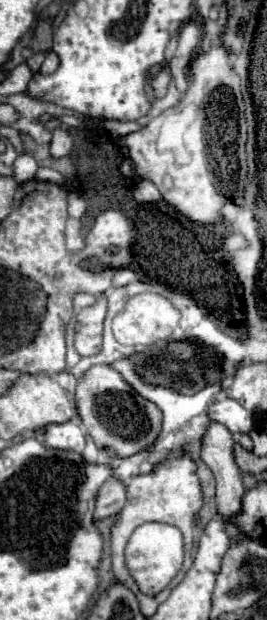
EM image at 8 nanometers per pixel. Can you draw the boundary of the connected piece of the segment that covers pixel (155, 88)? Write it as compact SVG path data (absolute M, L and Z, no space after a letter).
M162 70L154 76L152 80L152 92L154 92L154 98L164 98L166 94L166 88L168 88L168 82L170 82L170 72L168 70Z

